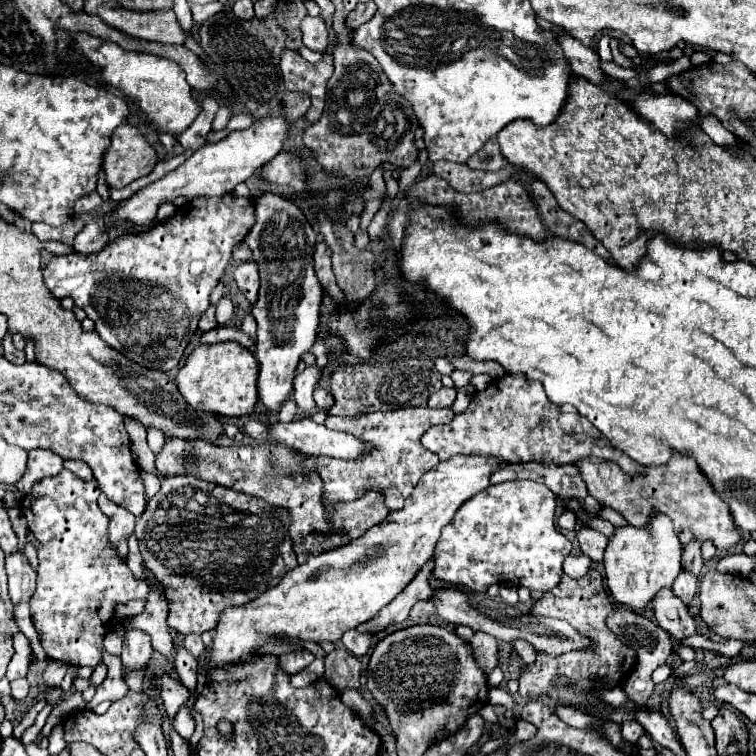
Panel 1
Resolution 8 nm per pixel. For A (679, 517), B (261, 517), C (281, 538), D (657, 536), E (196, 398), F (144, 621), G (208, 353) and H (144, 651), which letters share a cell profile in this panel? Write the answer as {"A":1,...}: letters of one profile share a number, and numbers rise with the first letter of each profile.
{"A":1,"B":2,"C":2,"D":3,"E":4,"F":5,"G":4,"H":6}

